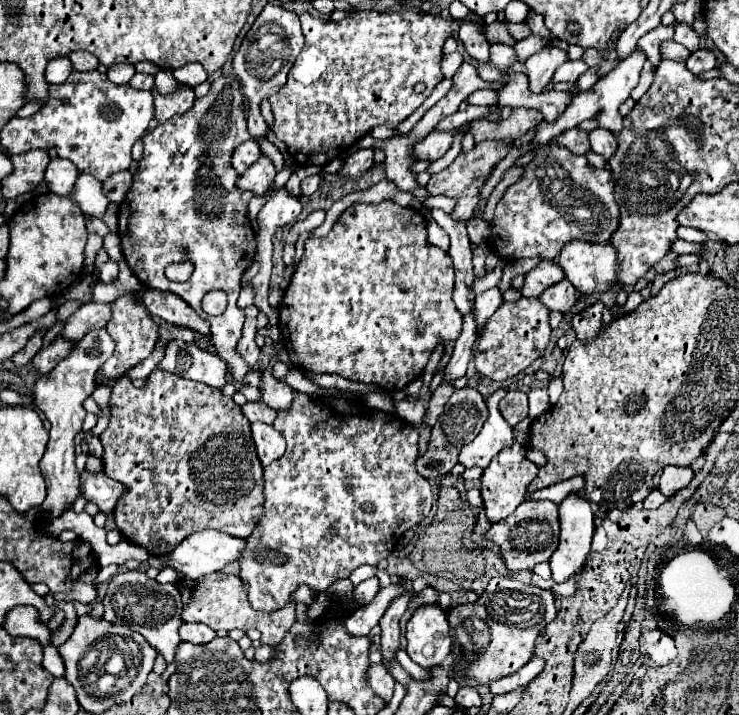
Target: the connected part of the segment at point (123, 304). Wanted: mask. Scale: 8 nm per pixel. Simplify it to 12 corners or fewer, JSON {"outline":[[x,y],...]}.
{"outline":[[133,291],[111,303],[117,347],[99,367],[115,381],[153,353],[159,325]]}

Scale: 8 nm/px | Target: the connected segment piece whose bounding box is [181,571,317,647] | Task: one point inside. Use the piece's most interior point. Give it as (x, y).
(219, 600)

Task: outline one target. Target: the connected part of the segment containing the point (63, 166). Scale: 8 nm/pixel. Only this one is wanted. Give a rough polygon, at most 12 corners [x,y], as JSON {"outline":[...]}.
{"outline":[[61,157],[51,159],[45,181],[57,195],[69,195],[77,169]]}

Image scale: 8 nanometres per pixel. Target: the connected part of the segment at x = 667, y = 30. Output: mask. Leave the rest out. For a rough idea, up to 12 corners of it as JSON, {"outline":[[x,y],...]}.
{"outline":[[673,25],[655,27],[639,39],[639,47],[649,61],[661,61],[659,43],[673,37]]}

